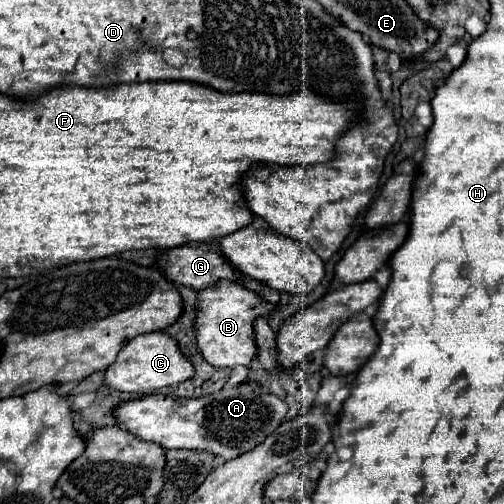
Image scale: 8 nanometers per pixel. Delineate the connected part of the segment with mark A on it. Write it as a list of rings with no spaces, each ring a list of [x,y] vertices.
[[[249,380],[231,388],[223,388],[211,396],[201,398],[171,398],[165,394],[143,396],[119,408],[123,428],[141,440],[157,442],[163,448],[179,448],[193,452],[209,452],[223,460],[233,460],[257,444],[261,444],[273,430],[279,428],[287,414],[287,404]]]

